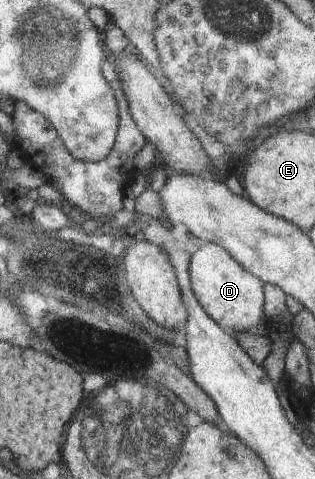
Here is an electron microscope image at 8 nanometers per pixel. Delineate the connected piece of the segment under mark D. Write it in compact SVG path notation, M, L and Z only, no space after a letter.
M204 242L199 246L199 251L192 255L190 280L202 308L231 336L242 330L253 331L254 327L259 323L261 315L264 315L263 311L261 311L261 305L263 305L263 289L261 289L263 285L261 285L261 280L251 274L243 265L239 265L220 245Z

